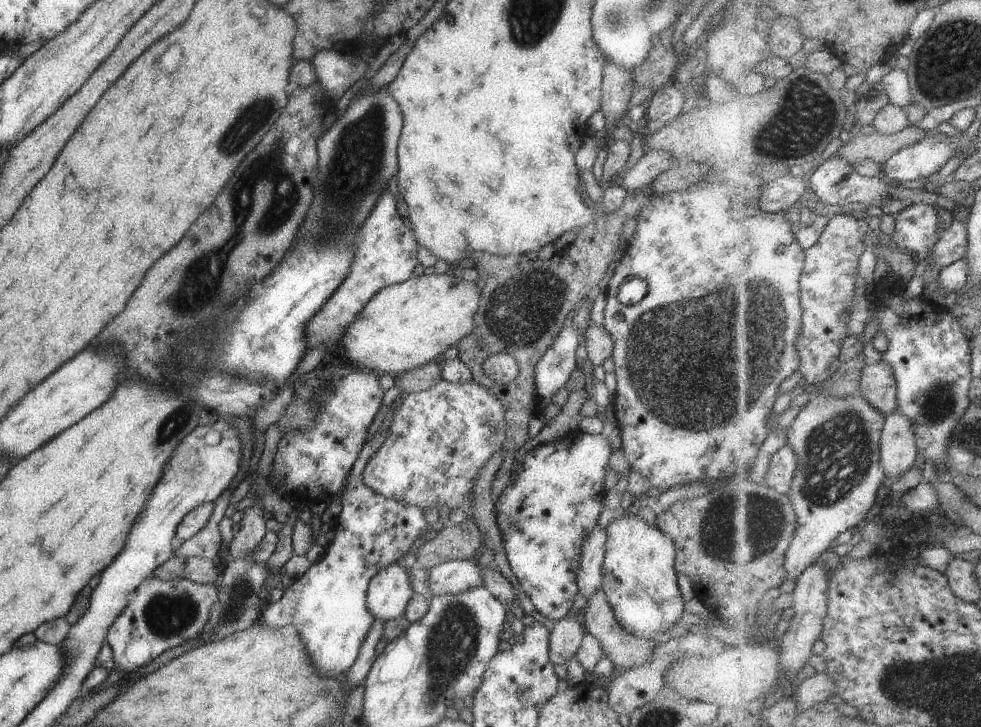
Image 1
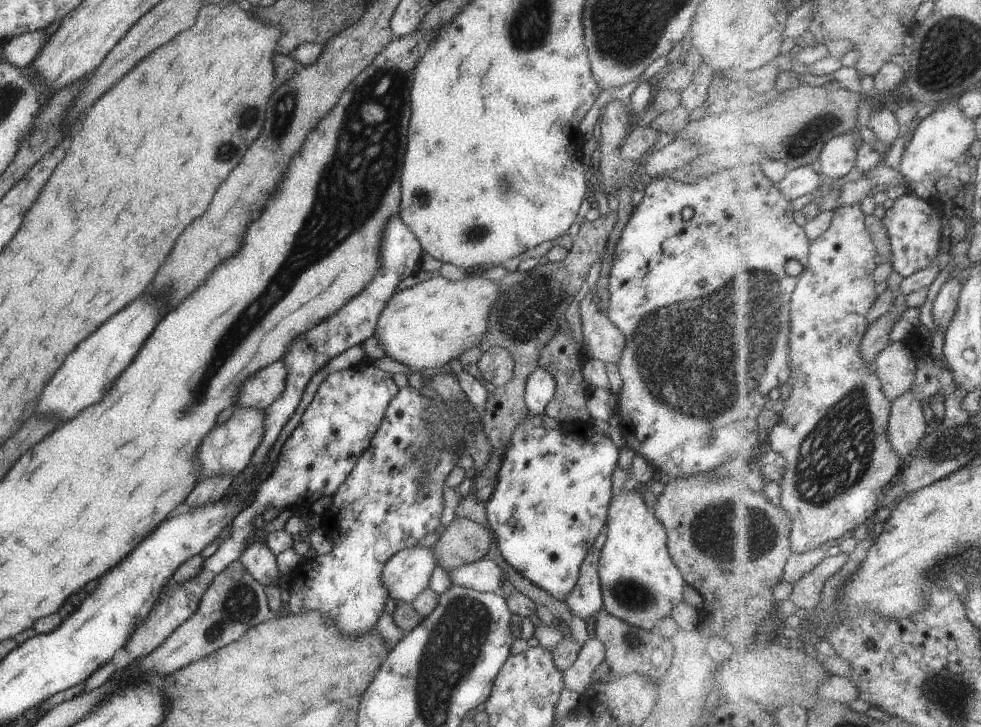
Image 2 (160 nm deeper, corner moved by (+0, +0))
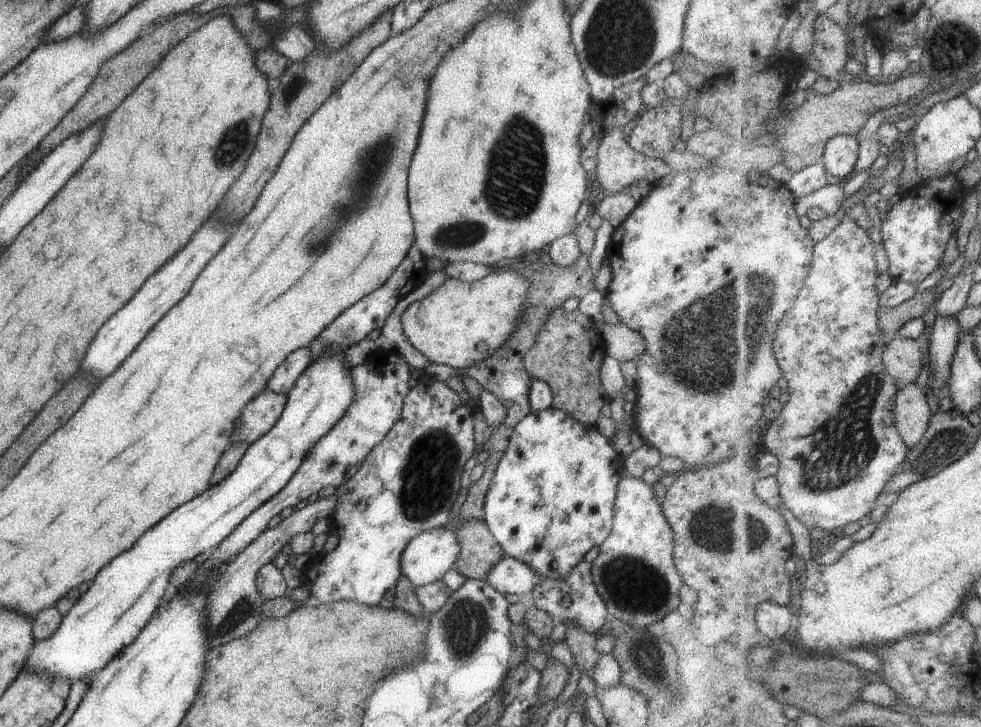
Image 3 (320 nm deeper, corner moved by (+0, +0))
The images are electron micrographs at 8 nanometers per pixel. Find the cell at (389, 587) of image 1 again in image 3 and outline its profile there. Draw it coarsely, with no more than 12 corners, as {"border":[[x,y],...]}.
{"border":[[449,527],[403,549],[400,574],[415,588],[441,579],[459,549]]}

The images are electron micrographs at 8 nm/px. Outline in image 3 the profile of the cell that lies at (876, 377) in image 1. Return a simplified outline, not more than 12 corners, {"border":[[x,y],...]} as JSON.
{"border":[[899,336],[882,357],[899,390],[917,382],[925,364],[919,342]]}

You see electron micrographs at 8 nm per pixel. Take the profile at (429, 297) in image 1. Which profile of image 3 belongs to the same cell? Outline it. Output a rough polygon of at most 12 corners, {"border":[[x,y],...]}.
{"border":[[447,279],[400,316],[407,342],[461,374],[511,336],[530,282]]}

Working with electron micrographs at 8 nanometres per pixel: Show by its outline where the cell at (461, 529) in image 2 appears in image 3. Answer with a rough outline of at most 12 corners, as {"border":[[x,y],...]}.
{"border":[[462,519],[453,568],[483,579],[504,556],[484,520]]}

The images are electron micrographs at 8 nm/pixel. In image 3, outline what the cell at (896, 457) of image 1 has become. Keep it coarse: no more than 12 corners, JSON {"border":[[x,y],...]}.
{"border":[[916,383],[896,396],[903,440],[913,448],[932,417],[925,388]]}

